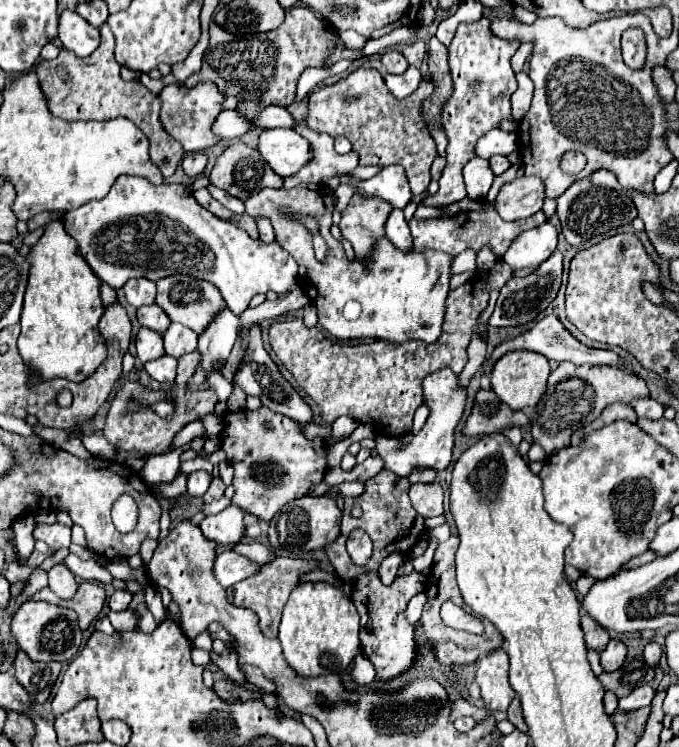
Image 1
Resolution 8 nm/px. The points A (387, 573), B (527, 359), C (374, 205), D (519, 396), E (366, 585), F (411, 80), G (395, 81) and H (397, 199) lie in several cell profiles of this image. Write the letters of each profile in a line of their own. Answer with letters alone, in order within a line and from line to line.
A
B D
C
E
F G
H

